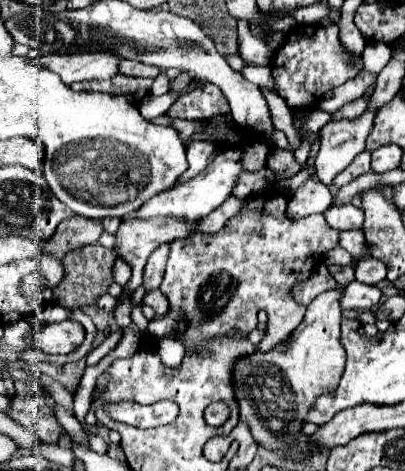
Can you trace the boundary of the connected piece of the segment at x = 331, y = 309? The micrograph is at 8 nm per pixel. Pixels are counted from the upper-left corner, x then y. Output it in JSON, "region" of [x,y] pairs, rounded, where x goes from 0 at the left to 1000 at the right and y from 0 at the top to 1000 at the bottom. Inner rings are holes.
{"region":[[[847,605],[837,614],[793,622],[773,643],[763,643],[753,677],[704,728],[689,728],[664,749],[625,749],[620,762],[610,762],[610,779],[620,779],[620,771],[679,771],[679,779],[699,788],[699,805],[719,813],[719,830],[728,830],[728,847],[738,847],[738,873],[728,873],[728,898],[719,898],[719,915],[738,915],[743,902],[738,890],[758,881],[773,851],[802,830],[827,830],[827,813],[837,813],[842,805],[847,775],[852,775],[852,741],[837,724],[842,622],[847,622]]]}

